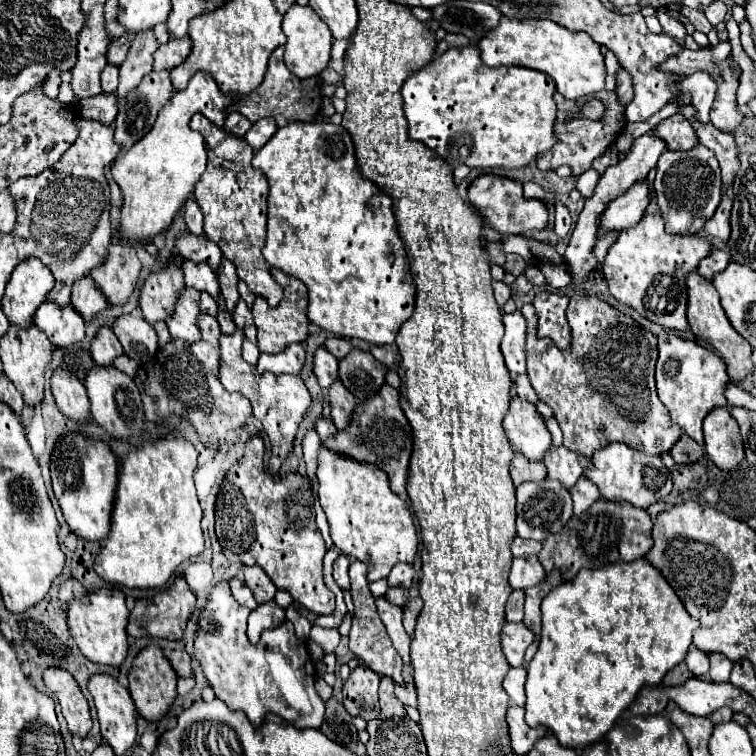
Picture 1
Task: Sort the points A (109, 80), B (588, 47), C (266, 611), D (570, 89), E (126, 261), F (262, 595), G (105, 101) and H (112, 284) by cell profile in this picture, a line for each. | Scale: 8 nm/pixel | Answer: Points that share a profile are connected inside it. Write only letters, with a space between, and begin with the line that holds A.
A
B D
C
E H
F
G

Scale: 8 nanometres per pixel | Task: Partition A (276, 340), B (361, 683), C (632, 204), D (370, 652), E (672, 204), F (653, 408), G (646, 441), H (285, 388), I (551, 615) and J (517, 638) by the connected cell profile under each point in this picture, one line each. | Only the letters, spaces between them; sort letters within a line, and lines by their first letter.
A
B
C
D
E
F G
H
I
J

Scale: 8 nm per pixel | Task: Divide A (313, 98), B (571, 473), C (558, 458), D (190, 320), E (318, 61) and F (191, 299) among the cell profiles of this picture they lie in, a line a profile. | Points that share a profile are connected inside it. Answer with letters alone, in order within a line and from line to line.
A
B C
D F
E

